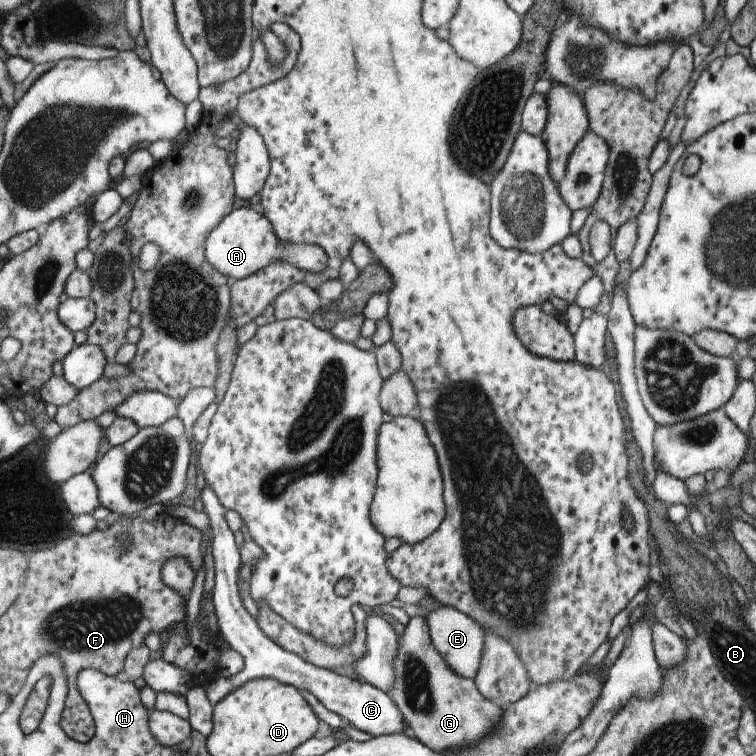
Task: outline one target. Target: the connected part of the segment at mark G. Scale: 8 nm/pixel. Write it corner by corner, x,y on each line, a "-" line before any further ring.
422,615
411,617
404,626
392,667
394,681
387,694
411,728
413,736
432,751
474,745
498,725
502,710
483,698
471,679
460,677
445,664
430,641

